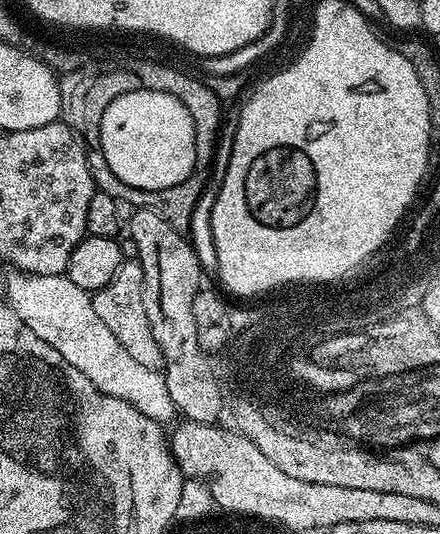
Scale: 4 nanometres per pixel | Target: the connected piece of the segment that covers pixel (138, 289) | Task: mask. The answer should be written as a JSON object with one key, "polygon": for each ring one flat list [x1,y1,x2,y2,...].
{"polygon":[[138,259,124,260,122,266,113,274,113,282,101,290,97,290,91,297,93,310,97,310,101,322,109,326,109,331,117,337,117,342,125,346,125,350,141,366,162,369,163,355,161,346,157,346,157,338,153,338,153,330,149,330,149,322,145,318,145,298,143,297,143,283,145,274,141,270]]}

